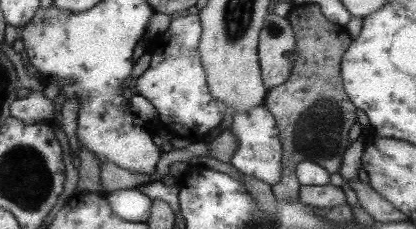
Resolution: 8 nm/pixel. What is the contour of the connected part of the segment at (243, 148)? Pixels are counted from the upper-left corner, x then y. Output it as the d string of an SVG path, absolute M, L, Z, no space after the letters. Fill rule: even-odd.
M254 106L248 112L235 112L231 132L238 138L238 151L231 163L240 173L259 178L268 185L278 184L280 178L280 128L270 111L262 106Z

